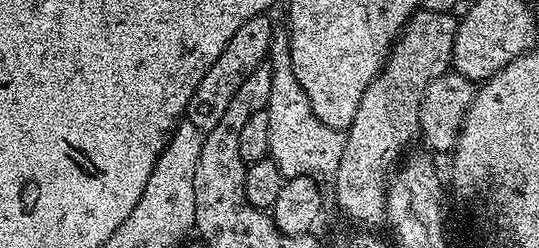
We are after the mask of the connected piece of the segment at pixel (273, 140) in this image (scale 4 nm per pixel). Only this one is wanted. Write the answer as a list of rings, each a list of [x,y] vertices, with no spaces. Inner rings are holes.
[[[273,31],[270,63],[272,77],[266,109],[270,118],[268,156],[280,167],[280,172],[286,178],[331,177],[338,170],[338,162],[342,162],[342,150],[346,150],[346,135],[341,129],[318,122],[314,110],[310,110],[310,98],[306,98],[306,90],[302,90],[302,86],[298,86],[298,78],[294,78],[287,31]]]

